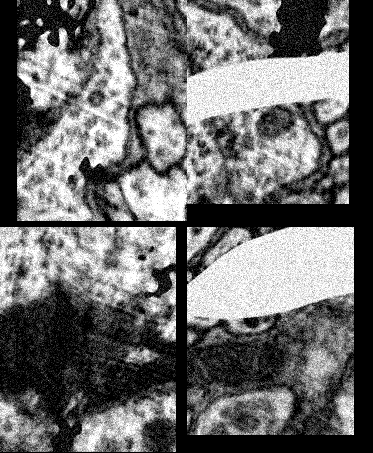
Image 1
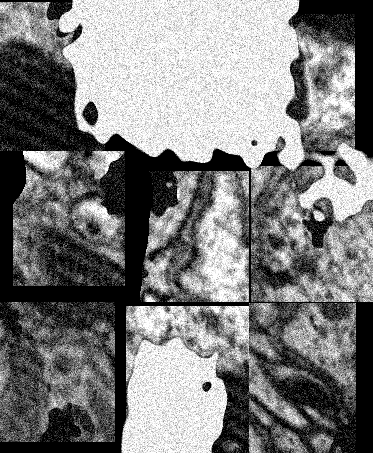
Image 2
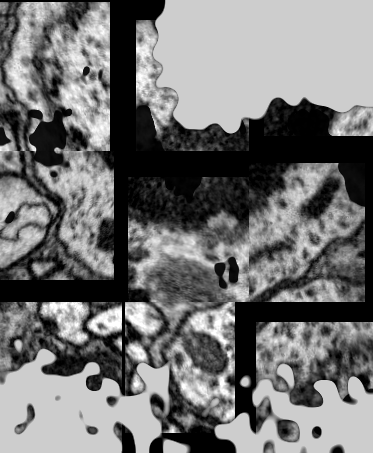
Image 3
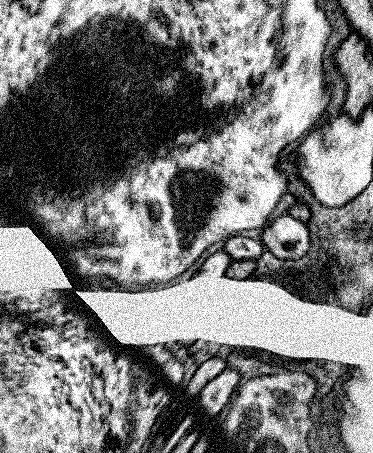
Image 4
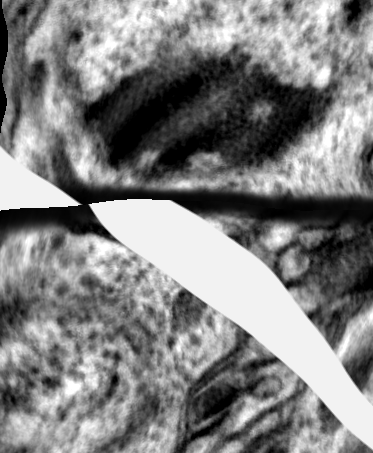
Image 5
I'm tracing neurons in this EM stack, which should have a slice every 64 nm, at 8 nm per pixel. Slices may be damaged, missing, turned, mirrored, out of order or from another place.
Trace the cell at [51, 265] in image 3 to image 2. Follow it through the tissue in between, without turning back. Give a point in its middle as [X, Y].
[76, 188]

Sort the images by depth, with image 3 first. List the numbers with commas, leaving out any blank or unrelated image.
3, 5, 1, 4, 2

